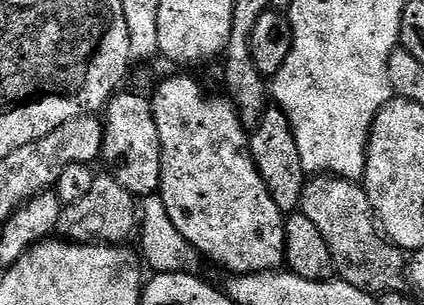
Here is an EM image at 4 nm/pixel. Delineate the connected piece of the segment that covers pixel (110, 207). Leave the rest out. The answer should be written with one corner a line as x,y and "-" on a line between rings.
97,175
94,187
90,192
78,199
78,203
65,205
60,210
61,238
72,243
95,243
98,245
120,245
128,236
135,234
138,229
138,201
133,197
118,179
111,175

